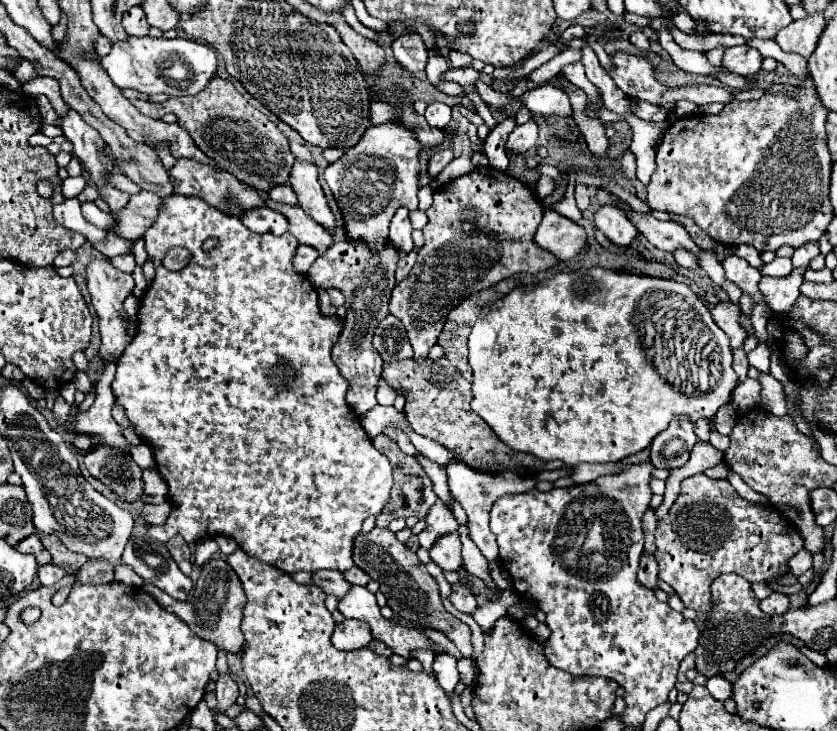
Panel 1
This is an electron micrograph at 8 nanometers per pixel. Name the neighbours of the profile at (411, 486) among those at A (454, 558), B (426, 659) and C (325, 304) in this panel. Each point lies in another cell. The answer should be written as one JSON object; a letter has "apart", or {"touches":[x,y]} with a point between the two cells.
{"A":"apart","B":"apart","C":"apart"}

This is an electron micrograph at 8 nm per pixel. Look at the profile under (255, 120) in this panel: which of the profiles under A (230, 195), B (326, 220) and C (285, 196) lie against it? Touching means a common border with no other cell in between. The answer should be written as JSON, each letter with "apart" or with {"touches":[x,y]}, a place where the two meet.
{"A":{"touches":[239,178]},"B":{"touches":[291,171]},"C":{"touches":[277,186]}}

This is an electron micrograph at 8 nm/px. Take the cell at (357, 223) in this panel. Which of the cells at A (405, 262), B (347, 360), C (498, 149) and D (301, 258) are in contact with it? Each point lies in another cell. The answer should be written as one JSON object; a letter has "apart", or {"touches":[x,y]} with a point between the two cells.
{"A":"apart","B":{"touches":[368,243]},"C":"apart","D":"apart"}

